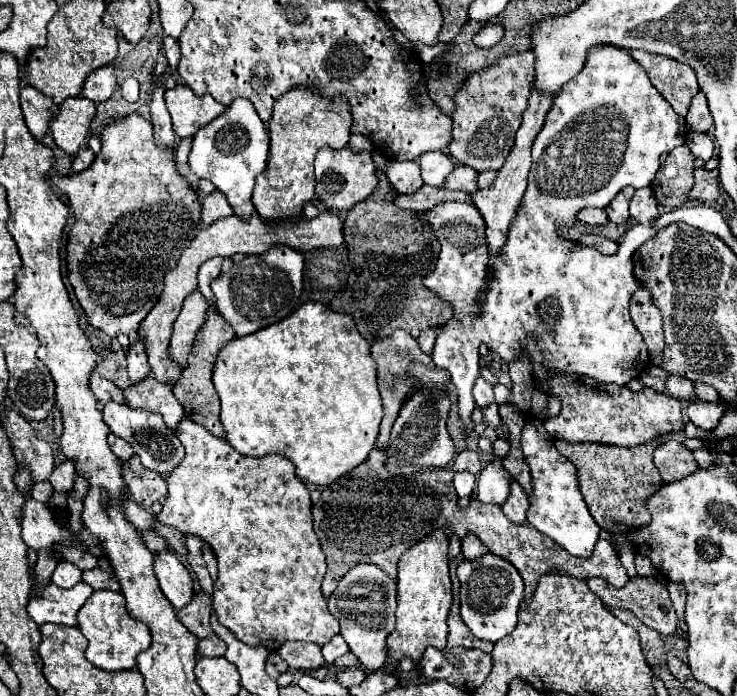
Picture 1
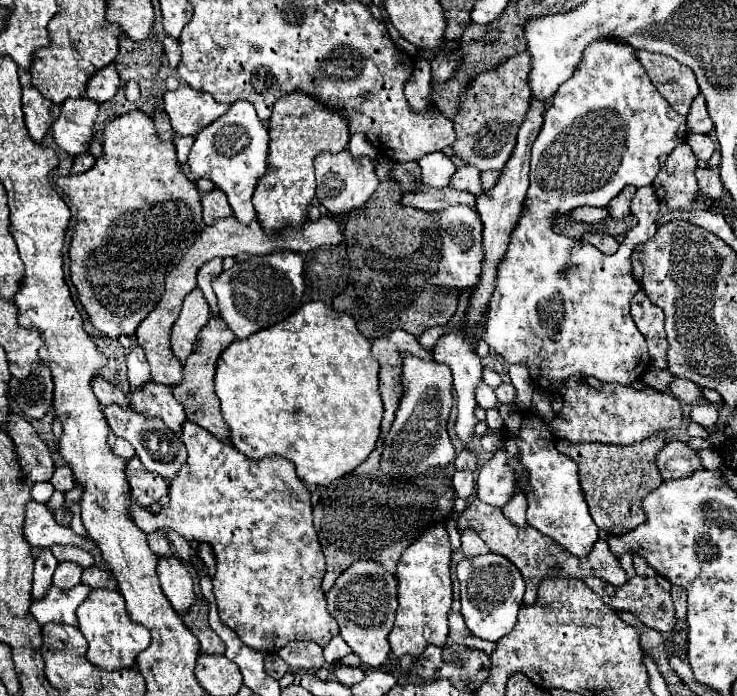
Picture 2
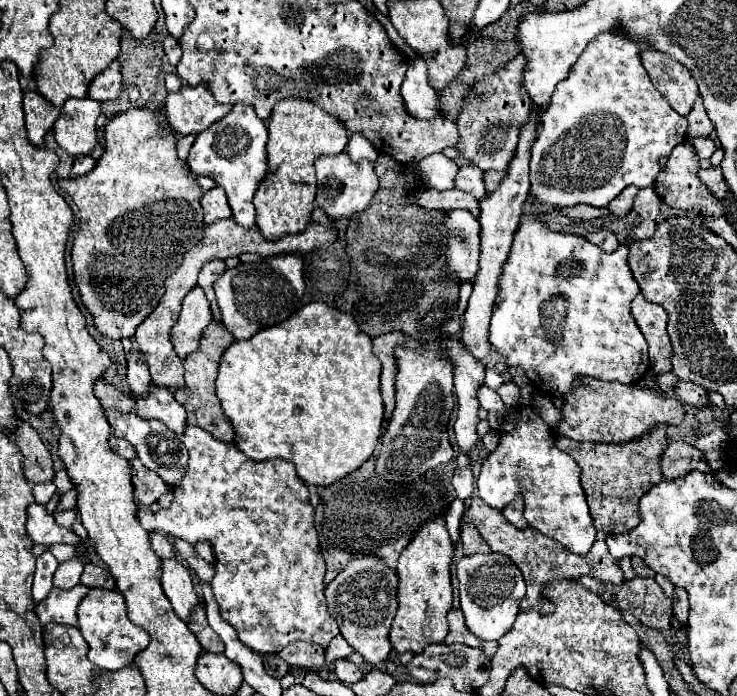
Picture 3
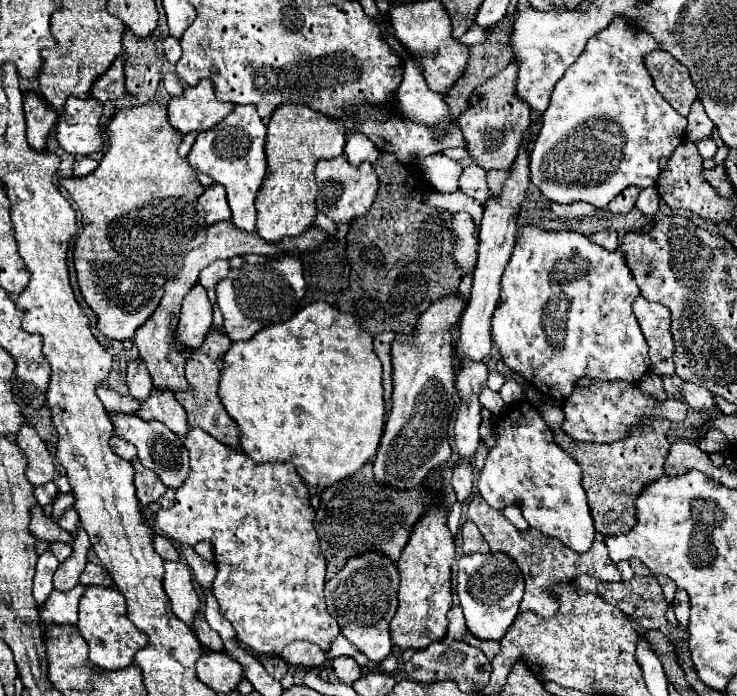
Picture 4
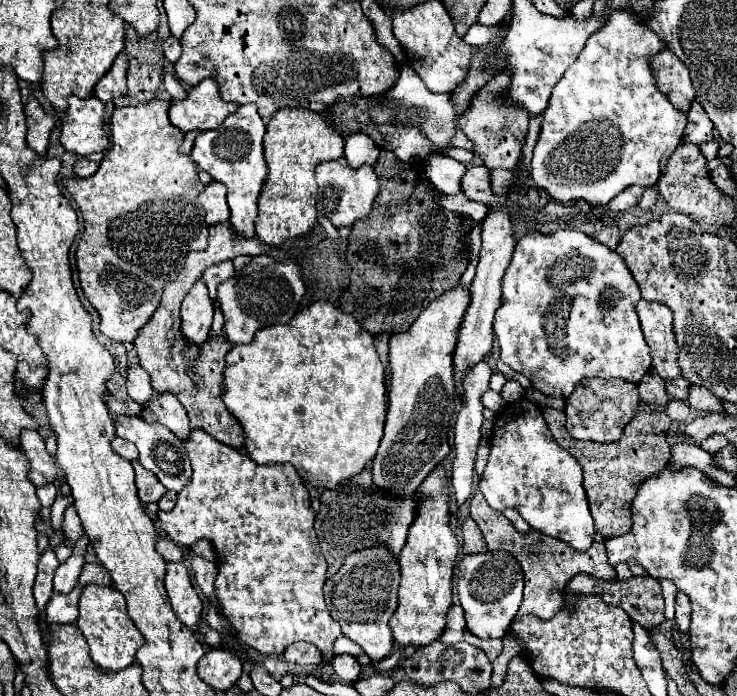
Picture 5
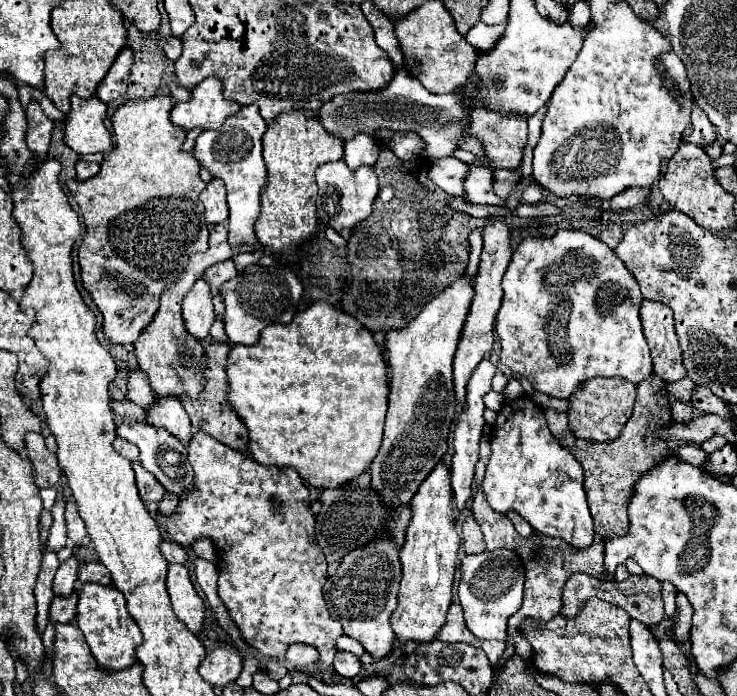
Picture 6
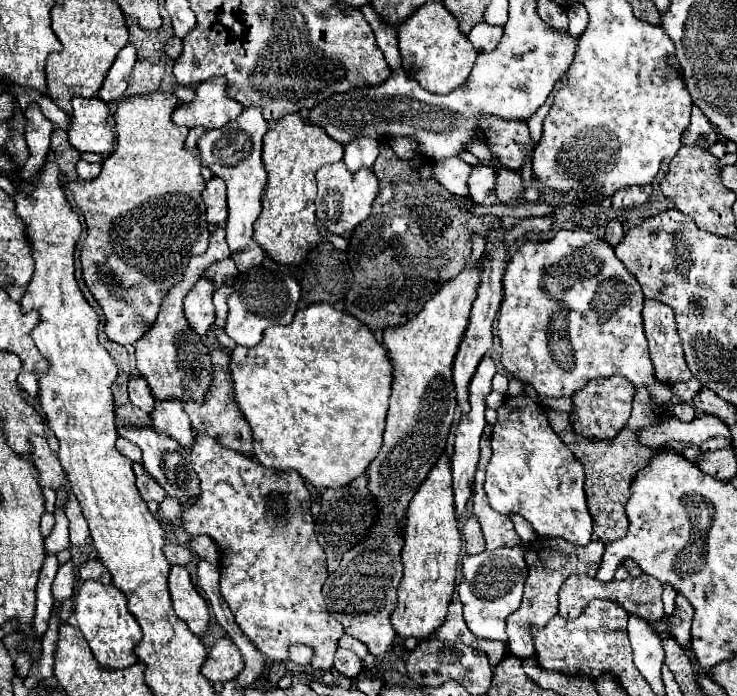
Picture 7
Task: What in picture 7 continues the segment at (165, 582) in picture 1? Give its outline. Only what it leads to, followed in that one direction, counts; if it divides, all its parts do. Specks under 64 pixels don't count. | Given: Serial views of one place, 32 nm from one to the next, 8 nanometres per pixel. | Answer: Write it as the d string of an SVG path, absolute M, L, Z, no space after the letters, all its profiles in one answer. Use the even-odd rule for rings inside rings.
M184 566L170 568L168 590L176 616L180 616L180 620L184 620L196 636L202 636L208 630L210 608L208 602L196 592L194 584L190 582L190 574Z

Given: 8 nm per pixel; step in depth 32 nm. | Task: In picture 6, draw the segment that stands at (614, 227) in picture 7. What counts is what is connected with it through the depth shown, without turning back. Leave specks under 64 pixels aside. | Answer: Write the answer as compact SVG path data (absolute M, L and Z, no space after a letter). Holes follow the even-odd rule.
M610 222L610 224L602 230L602 234L598 234L598 240L602 240L602 242L604 242L606 246L610 246L610 248L616 248L618 242L622 240L622 228L620 228L620 224Z

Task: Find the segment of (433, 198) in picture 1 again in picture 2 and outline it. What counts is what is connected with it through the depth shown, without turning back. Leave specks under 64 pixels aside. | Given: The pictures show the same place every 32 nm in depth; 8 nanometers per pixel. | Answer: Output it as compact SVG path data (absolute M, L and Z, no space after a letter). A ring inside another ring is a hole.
M420 186L418 192L402 194L402 198L400 198L400 206L410 206L410 208L418 208L418 210L428 210L428 212L434 212L438 208L452 206L452 204L464 204L464 206L476 208L472 194L452 190L452 188L438 190L432 186Z

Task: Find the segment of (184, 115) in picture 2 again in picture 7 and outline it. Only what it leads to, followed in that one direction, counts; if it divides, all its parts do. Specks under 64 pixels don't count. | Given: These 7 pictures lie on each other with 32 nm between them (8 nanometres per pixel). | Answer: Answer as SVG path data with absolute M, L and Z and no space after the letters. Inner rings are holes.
M208 78L196 86L196 96L192 102L180 104L172 112L172 122L186 128L202 126L210 130L224 126L232 118L238 118L240 112L242 104L224 96L224 80Z

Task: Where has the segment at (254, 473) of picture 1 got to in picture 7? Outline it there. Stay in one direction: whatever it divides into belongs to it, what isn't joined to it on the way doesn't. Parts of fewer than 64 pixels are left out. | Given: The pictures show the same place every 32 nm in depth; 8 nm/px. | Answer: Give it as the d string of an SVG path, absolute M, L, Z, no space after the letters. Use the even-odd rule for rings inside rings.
M196 434L194 444L190 446L190 462L194 466L194 472L196 472L198 480L200 480L200 490L202 492L198 494L198 498L192 504L182 506L180 526L170 524L170 528L174 530L178 542L186 544L186 542L190 542L190 538L202 536L202 534L210 536L216 542L218 552L220 552L220 596L228 604L228 608L232 610L234 620L240 626L240 630L266 656L266 660L284 662L284 660L288 660L288 648L292 644L306 644L306 646L314 648L314 652L316 652L316 660L312 660L312 668L314 670L330 670L332 662L334 662L334 652L338 650L338 640L344 634L344 630L342 630L342 624L326 610L326 604L324 604L324 598L322 598L322 584L324 584L324 580L328 576L328 572L326 572L326 556L324 556L324 550L320 548L320 544L316 540L316 534L314 534L314 518L310 514L310 492L308 492L304 480L300 478L300 474L294 472L294 470L282 472L282 470L276 470L276 468L266 468L258 460L248 458L248 456L244 456L240 452L232 452L230 448L218 444L214 438L210 438L206 434Z

